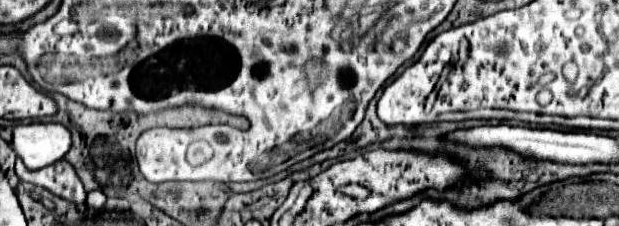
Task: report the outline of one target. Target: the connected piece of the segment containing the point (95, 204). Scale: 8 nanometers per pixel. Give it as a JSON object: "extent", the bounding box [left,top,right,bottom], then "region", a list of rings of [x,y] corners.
{"extent":[86,190,106,208],"region":[[[92,190],[92,192],[88,192],[88,196],[86,196],[86,204],[90,206],[90,208],[102,208],[104,204],[106,204],[106,196],[100,192],[100,190]]]}

